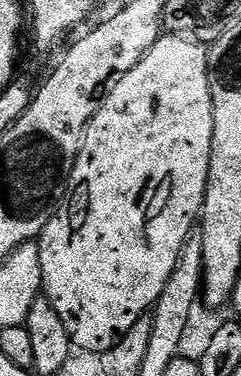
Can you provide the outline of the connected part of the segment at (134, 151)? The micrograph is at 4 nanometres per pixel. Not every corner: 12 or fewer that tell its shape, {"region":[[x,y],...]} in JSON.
{"region":[[208,52],[105,93],[36,241],[75,349],[160,298],[202,214]]}

